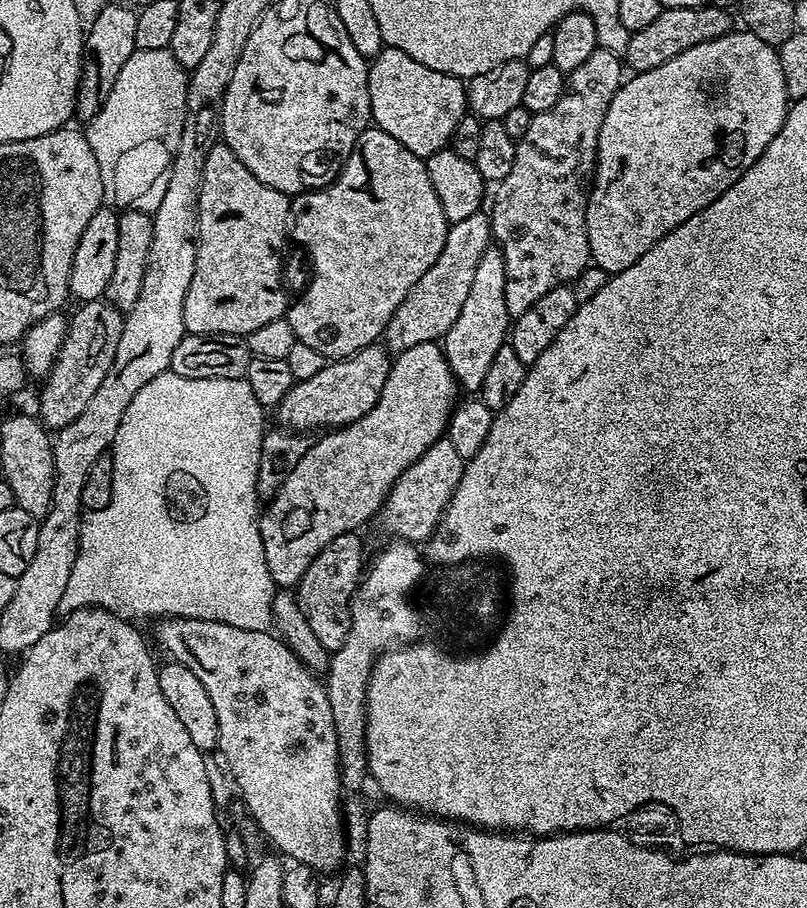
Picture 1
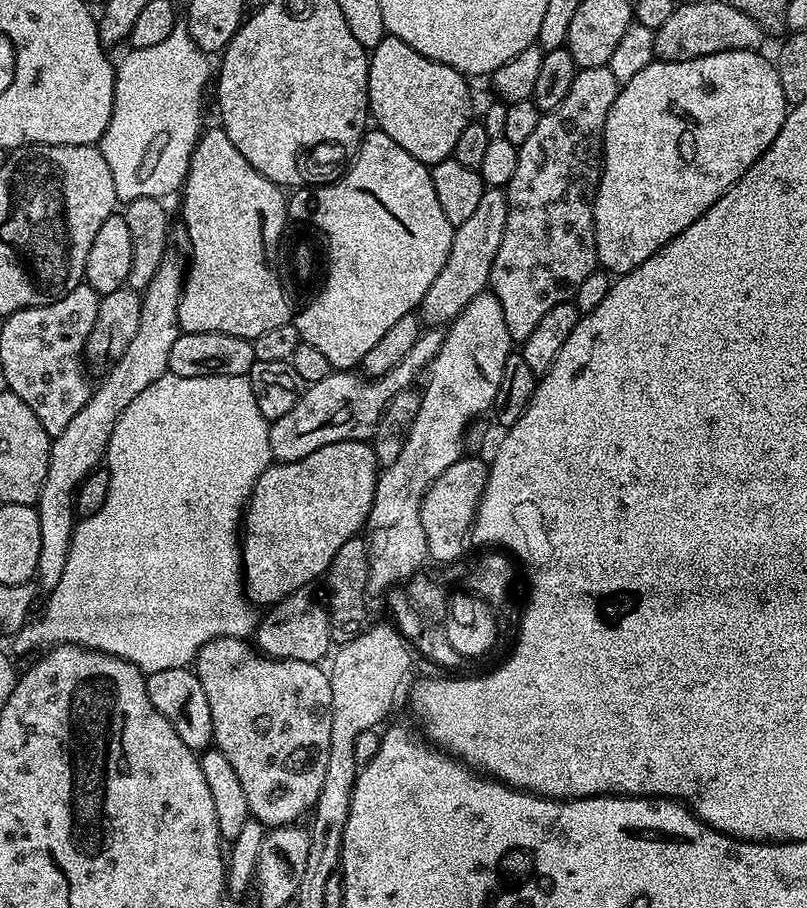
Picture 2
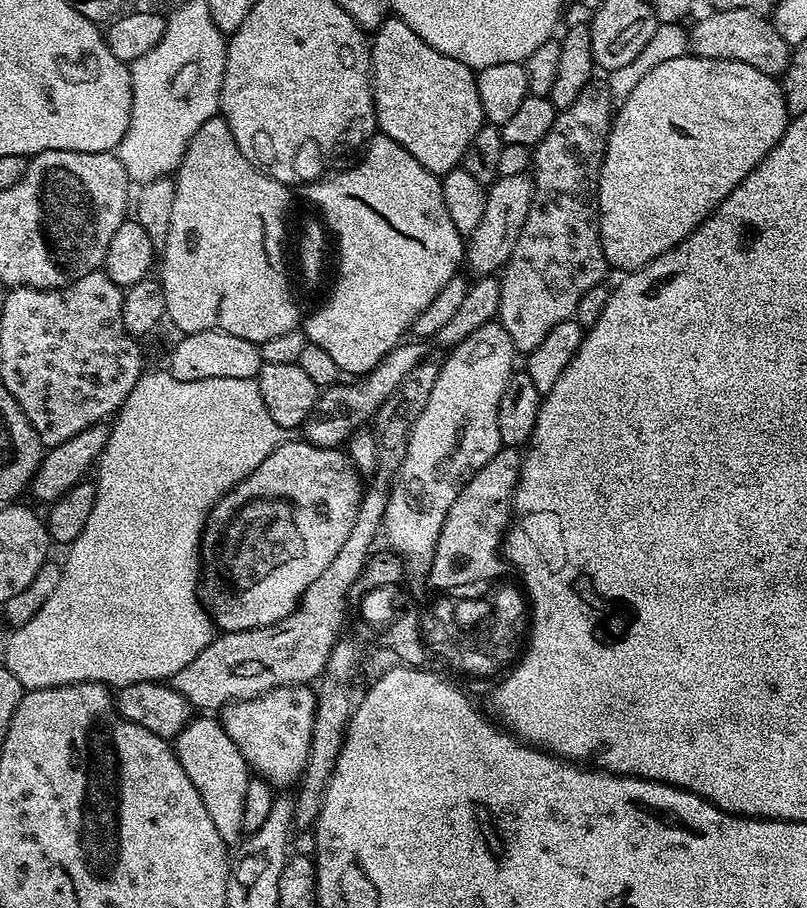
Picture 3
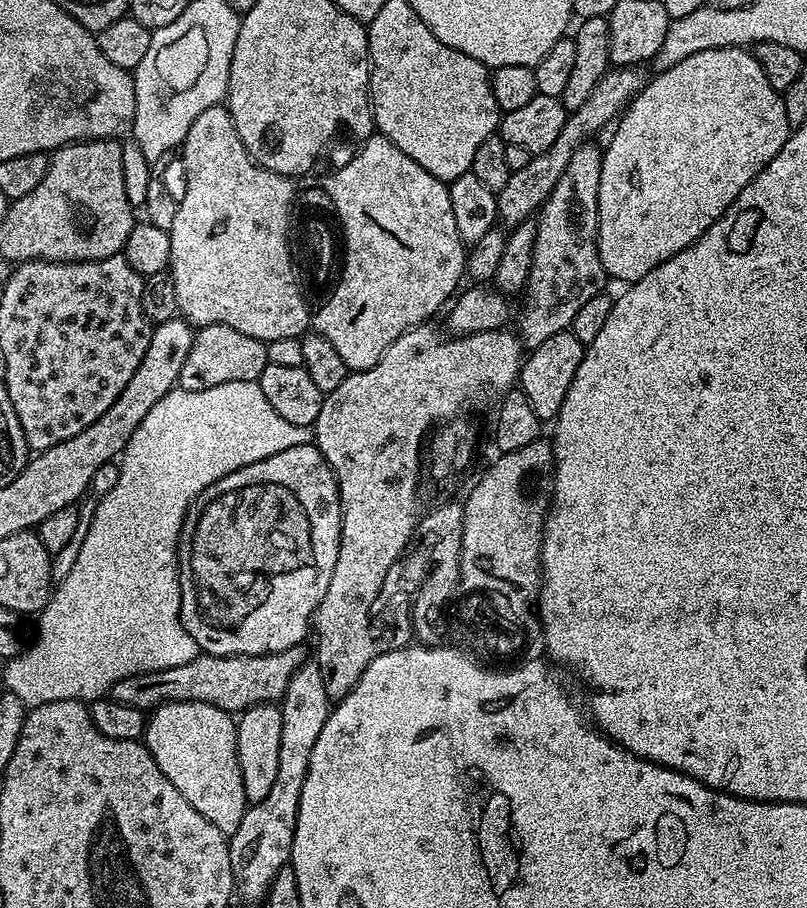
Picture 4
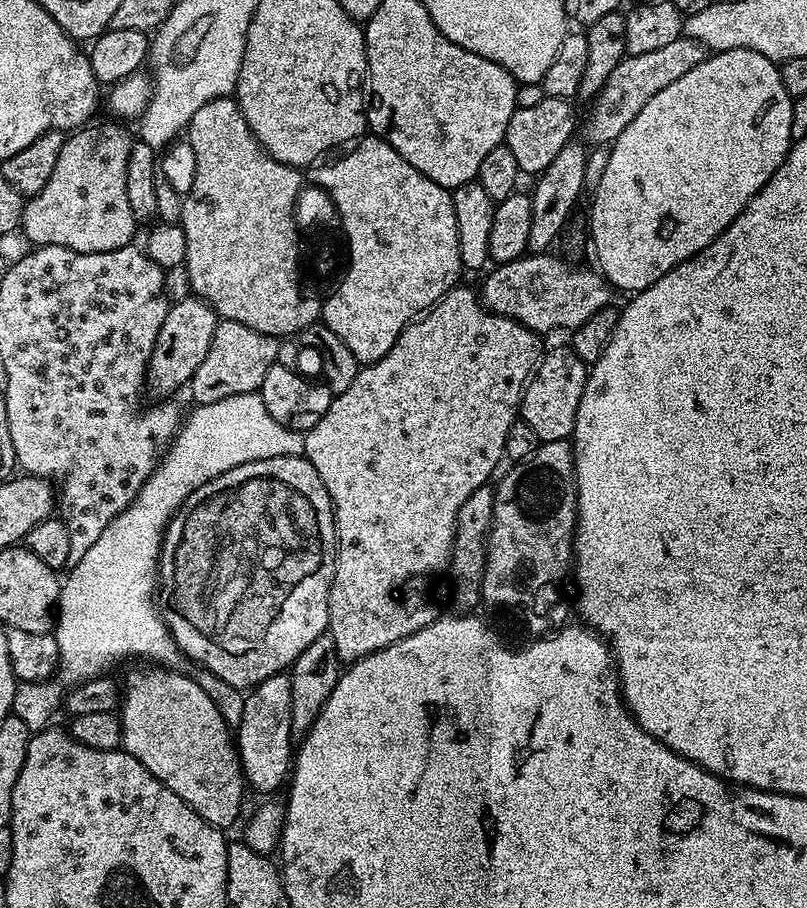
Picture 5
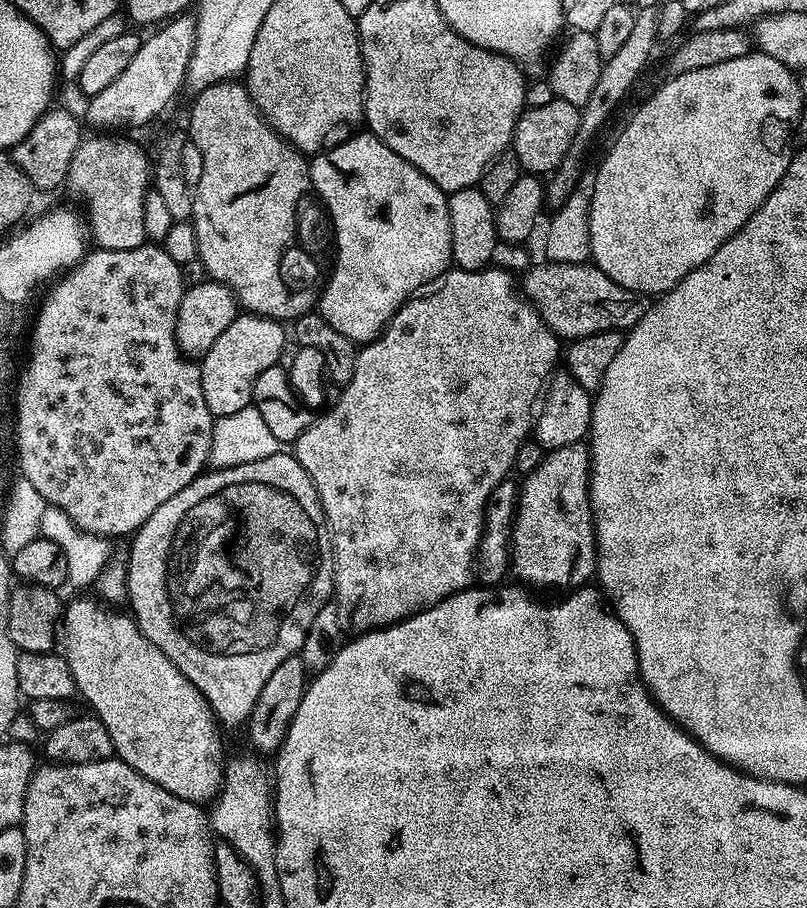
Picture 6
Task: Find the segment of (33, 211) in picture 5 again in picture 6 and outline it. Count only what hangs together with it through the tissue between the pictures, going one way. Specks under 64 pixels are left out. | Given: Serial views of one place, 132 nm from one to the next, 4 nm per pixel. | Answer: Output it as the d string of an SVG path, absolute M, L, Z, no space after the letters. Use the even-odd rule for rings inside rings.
M92 134L89 138L81 139L78 150L74 150L74 162L70 162L70 170L68 171L68 179L66 181L66 188L69 188L78 199L84 200L84 204L88 207L88 224L86 220L86 228L92 236L97 240L97 245L100 248L109 248L110 250L130 250L136 248L139 244L145 243L146 237L143 228L143 200L145 192L150 188L150 156L144 153L144 148L136 140L127 140L127 135L124 134Z

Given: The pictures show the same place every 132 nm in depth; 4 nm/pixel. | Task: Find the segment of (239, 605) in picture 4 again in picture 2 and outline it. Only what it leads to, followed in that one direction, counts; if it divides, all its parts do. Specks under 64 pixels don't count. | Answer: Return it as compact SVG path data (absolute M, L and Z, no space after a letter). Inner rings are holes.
M347 440L346 442L334 442L330 446L322 446L322 450L314 450L314 454L310 454L306 458L302 458L298 462L290 462L282 464L273 463L258 478L256 488L253 490L251 497L246 505L246 511L242 517L242 584L246 589L246 596L253 605L275 606L281 604L287 596L297 595L307 586L311 580L316 580L321 575L327 573L330 562L334 558L334 554L338 554L338 549L342 547L342 542L353 539L357 535L356 532L365 527L368 522L368 515L372 509L374 502L374 490L376 489L376 478L378 475L378 465L376 463L376 455L372 449L371 443L367 440Z

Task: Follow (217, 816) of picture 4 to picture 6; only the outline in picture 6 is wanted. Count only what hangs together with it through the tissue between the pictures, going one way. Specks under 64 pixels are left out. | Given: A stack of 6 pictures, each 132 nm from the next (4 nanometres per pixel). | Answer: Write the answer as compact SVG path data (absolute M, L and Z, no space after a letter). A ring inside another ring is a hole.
M72 600L69 604L67 601L62 612L62 648L66 653L77 693L81 697L84 695L85 702L92 707L89 709L100 719L102 726L106 726L106 730L110 730L110 742L114 742L114 753L118 759L126 762L134 770L138 770L138 774L150 778L150 782L162 786L162 790L170 790L170 794L174 794L186 802L204 806L215 801L220 794L220 787L224 784L224 765L226 763L226 751L224 752L224 744L220 741L219 730L221 731L221 729L218 727L216 714L208 704L208 699L194 686L194 682L190 682L190 678L186 678L186 674L182 674L182 670L178 670L178 666L174 662L170 662L170 658L166 658L166 654L162 654L162 650L158 650L158 646L154 646L154 642L150 642L150 638L144 636L144 628L136 625L130 617L123 616L120 612L107 612L92 600Z

